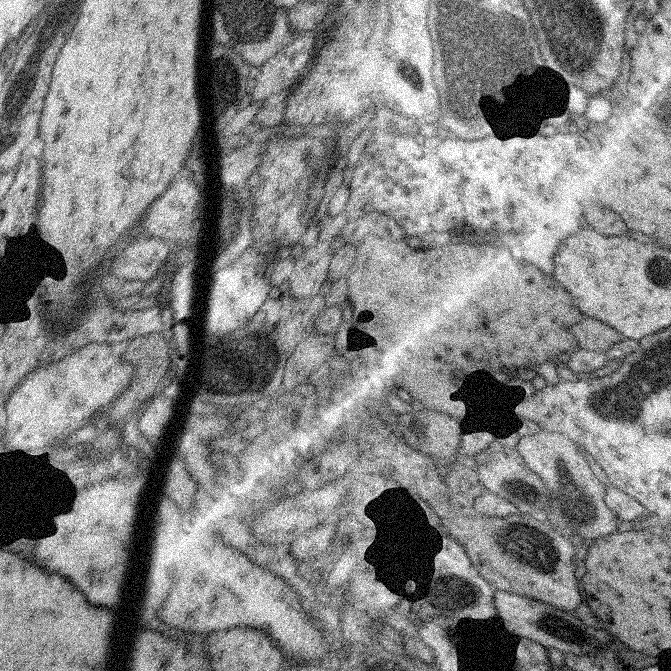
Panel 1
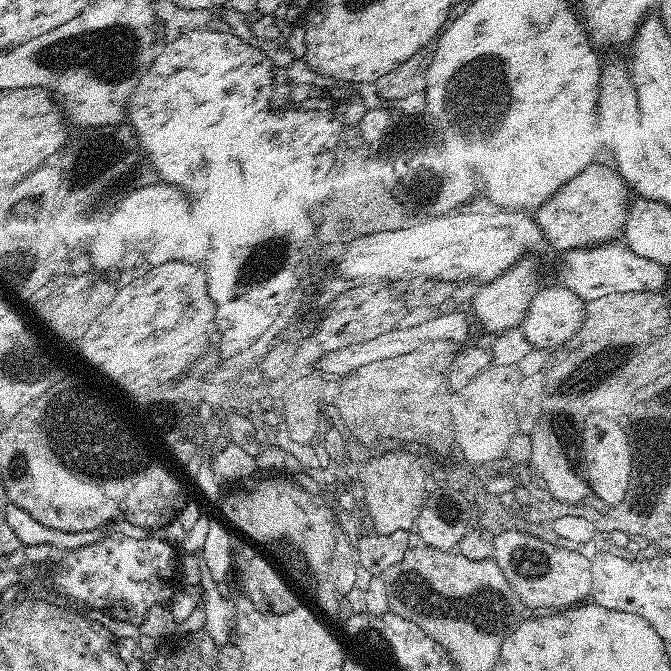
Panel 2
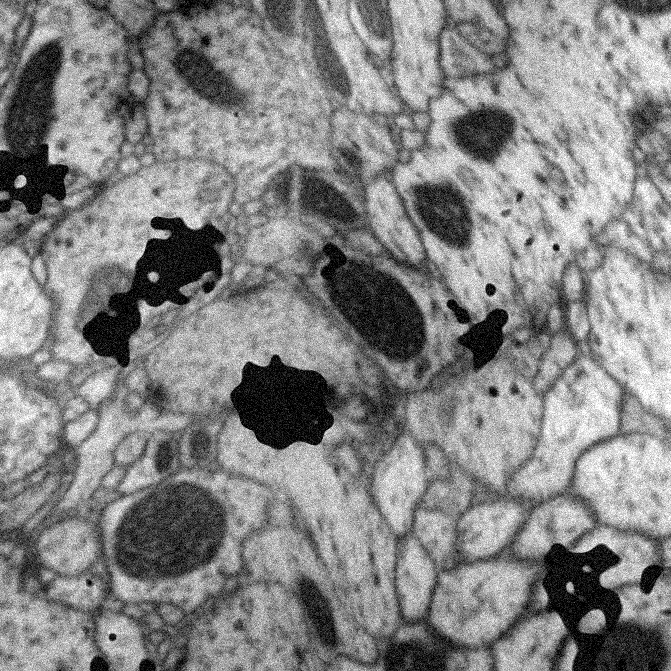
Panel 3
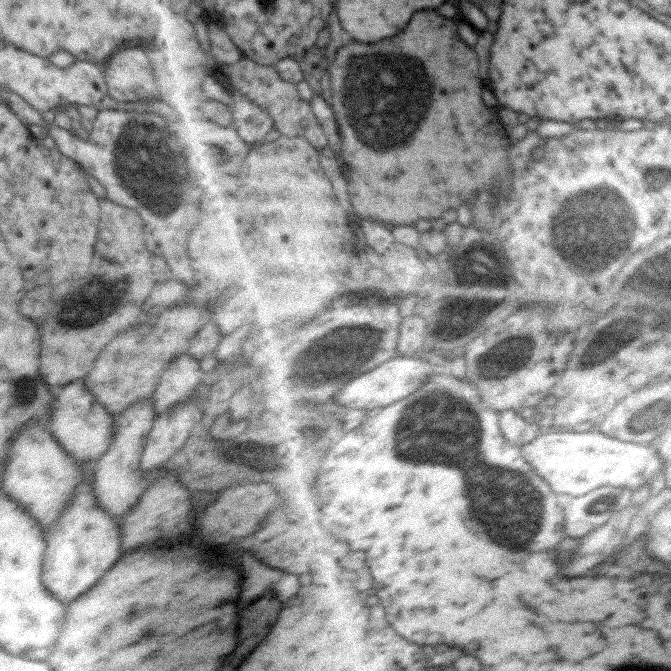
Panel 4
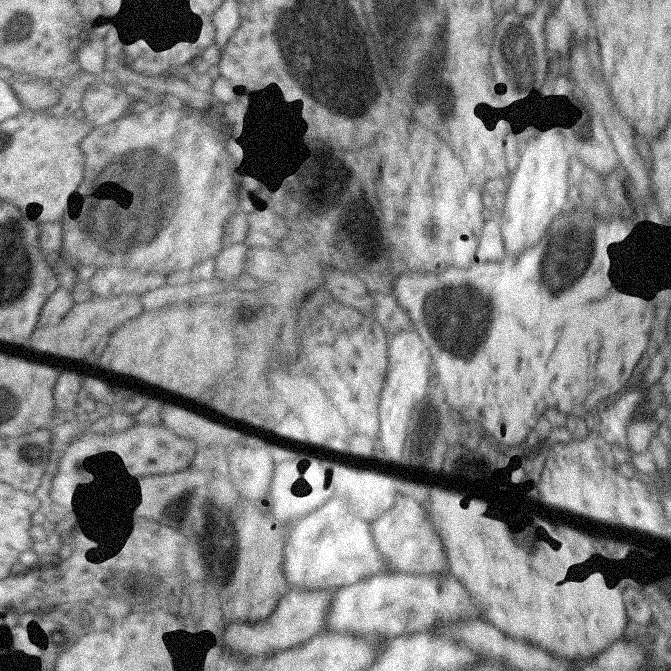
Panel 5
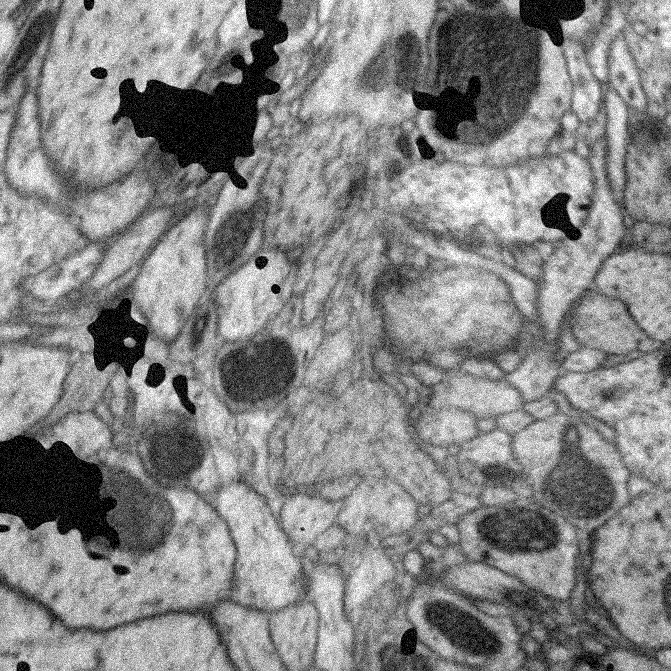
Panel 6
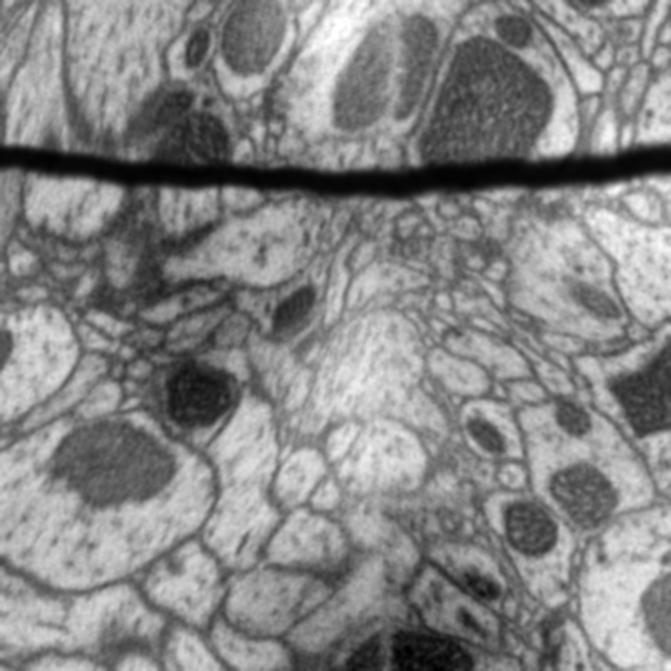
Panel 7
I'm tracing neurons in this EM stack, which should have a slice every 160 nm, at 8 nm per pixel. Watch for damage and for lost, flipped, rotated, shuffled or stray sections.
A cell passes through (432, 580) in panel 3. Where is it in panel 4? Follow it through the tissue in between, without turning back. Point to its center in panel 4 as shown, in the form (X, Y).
(84, 429)

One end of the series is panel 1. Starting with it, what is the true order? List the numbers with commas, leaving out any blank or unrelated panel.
1, 6, 7, 2, 5, 4, 3

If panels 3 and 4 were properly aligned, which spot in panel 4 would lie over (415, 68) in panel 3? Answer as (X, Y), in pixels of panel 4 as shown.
(599, 455)

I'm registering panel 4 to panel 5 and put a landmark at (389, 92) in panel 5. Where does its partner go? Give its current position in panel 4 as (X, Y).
(597, 286)

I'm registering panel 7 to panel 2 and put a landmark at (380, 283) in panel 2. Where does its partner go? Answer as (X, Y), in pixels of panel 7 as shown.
(291, 343)

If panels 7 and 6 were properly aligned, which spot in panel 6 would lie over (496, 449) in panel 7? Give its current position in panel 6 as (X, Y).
(480, 479)

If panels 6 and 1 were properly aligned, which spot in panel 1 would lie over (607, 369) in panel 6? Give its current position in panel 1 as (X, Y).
(577, 379)

